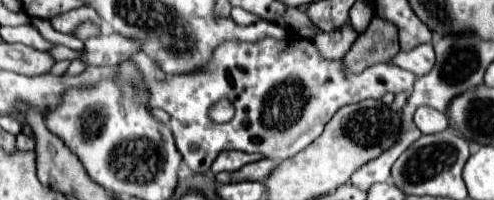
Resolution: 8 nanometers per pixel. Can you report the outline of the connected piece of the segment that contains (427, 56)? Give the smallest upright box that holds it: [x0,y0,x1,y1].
[392,43,434,77]

